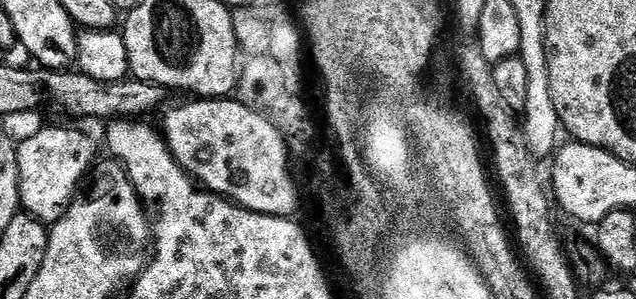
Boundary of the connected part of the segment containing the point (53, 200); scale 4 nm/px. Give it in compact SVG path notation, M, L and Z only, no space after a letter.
M42 129L37 133L31 132L30 145L26 149L18 149L26 153L26 165L18 163L18 179L20 182L20 205L31 218L43 223L53 223L61 219L66 212L72 198L74 188L82 181L86 168L94 161L94 145L78 129Z

